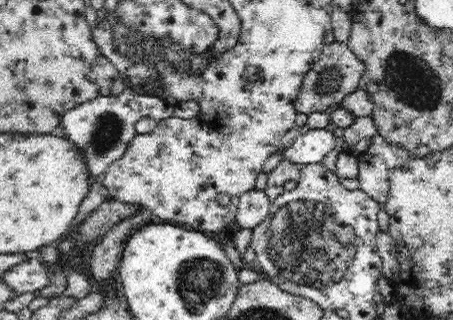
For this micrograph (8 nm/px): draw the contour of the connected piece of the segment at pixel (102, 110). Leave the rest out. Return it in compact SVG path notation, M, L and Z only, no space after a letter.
M129 86L119 96L100 96L79 104L62 116L60 124L65 136L74 141L85 151L86 164L89 164L90 182L101 178L109 165L119 160L129 142L137 136L135 125L143 116L150 116L156 121L173 116L173 108L167 106L161 98L153 94L137 94Z

